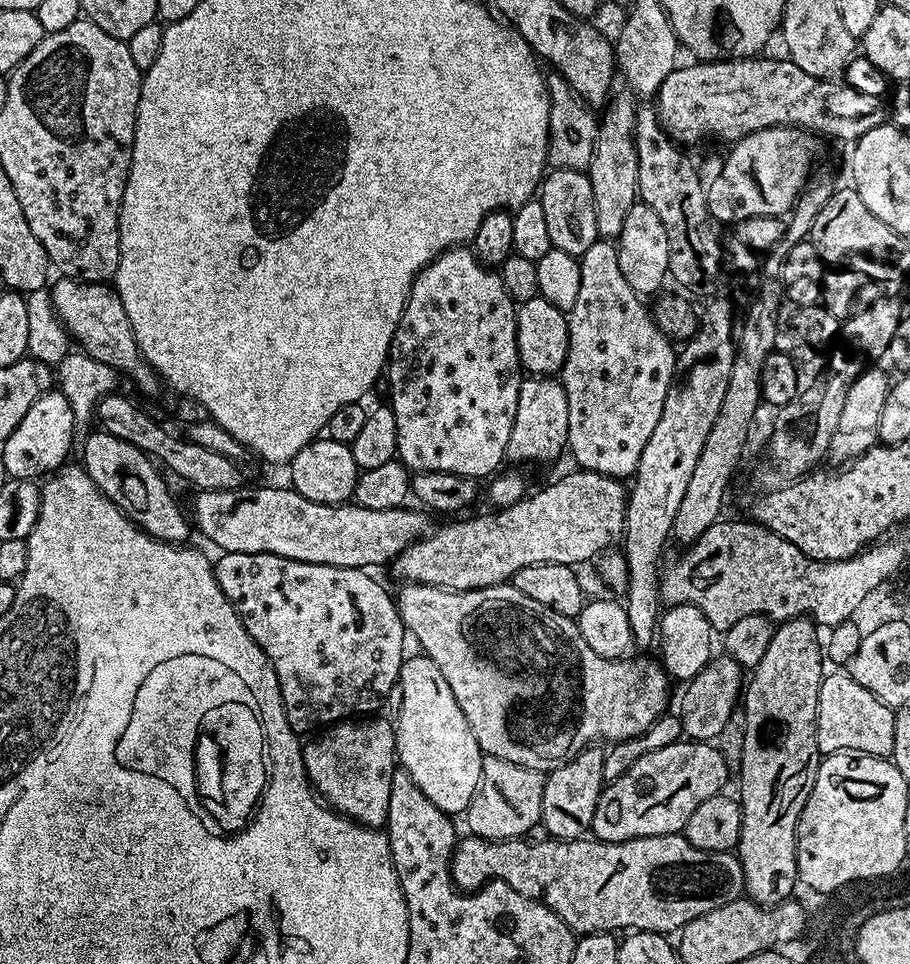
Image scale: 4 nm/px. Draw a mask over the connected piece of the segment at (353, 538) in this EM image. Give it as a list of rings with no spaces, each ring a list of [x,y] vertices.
[[[232,488],[229,492],[203,490],[195,493],[196,501],[192,504],[191,515],[194,524],[212,544],[220,547],[221,553],[237,552],[238,554],[278,554],[282,558],[290,558],[298,562],[325,564],[339,568],[358,568],[372,570],[375,564],[387,565],[395,560],[396,555],[406,550],[416,540],[421,539],[429,531],[429,517],[423,511],[415,512],[412,506],[395,508],[394,510],[366,510],[355,502],[343,504],[323,504],[310,502],[310,498],[302,498],[295,488]]]

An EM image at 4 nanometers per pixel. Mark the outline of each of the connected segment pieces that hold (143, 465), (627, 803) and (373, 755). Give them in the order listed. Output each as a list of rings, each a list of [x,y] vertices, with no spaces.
[[[103,430],[95,431],[89,431],[84,436],[89,435],[84,440],[82,467],[94,486],[98,486],[100,495],[110,498],[110,502],[114,502],[135,524],[156,540],[187,541],[184,539],[188,536],[188,524],[190,528],[189,517],[186,512],[184,517],[183,510],[176,505],[176,500],[164,481],[165,473],[158,467],[157,461],[138,446],[122,438],[114,438],[114,434]]]
[[[677,742],[640,757],[621,777],[605,783],[598,798],[591,835],[606,843],[643,836],[675,836],[683,833],[690,814],[706,798],[725,791],[730,769],[719,747],[712,742]]]
[[[368,714],[363,718],[349,718],[347,720],[341,720],[339,724],[334,724],[325,727],[319,734],[313,735],[309,744],[303,745],[304,750],[304,766],[306,768],[307,783],[314,789],[317,797],[327,807],[337,811],[342,816],[347,816],[349,820],[355,820],[356,823],[364,825],[365,828],[374,828],[377,830],[383,829],[388,823],[388,811],[390,810],[390,782],[392,776],[398,770],[398,757],[396,755],[396,730],[391,719],[383,720],[383,715],[380,714]]]

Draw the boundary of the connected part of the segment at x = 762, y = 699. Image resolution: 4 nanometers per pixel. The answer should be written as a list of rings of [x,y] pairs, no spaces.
[[[796,616],[792,620],[785,620],[779,625],[770,638],[770,647],[766,649],[766,655],[762,657],[762,662],[751,669],[750,675],[746,680],[746,687],[742,692],[742,710],[746,714],[746,746],[742,754],[742,762],[738,769],[740,775],[740,793],[738,799],[740,802],[740,813],[742,814],[742,834],[740,835],[740,846],[738,855],[740,865],[744,871],[744,891],[751,899],[758,904],[765,906],[775,906],[785,903],[788,896],[795,888],[798,888],[798,877],[796,875],[796,827],[798,818],[802,814],[802,806],[806,806],[806,798],[810,798],[810,790],[814,786],[814,777],[818,774],[822,754],[816,745],[816,711],[818,710],[818,694],[820,693],[820,684],[826,675],[826,657],[822,651],[822,636],[819,636],[817,625],[807,616]]]

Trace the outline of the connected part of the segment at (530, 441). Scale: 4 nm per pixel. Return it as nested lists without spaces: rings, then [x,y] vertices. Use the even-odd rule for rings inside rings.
[[[534,375],[521,379],[518,410],[514,414],[514,426],[510,430],[507,459],[517,460],[520,464],[548,464],[560,455],[565,455],[569,422],[570,410],[566,402],[566,390],[559,379]]]

